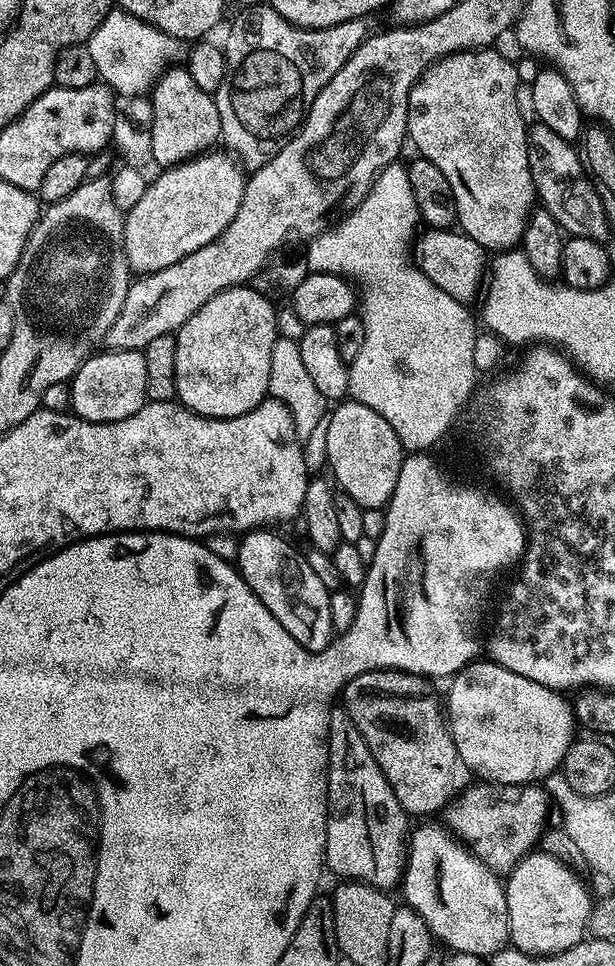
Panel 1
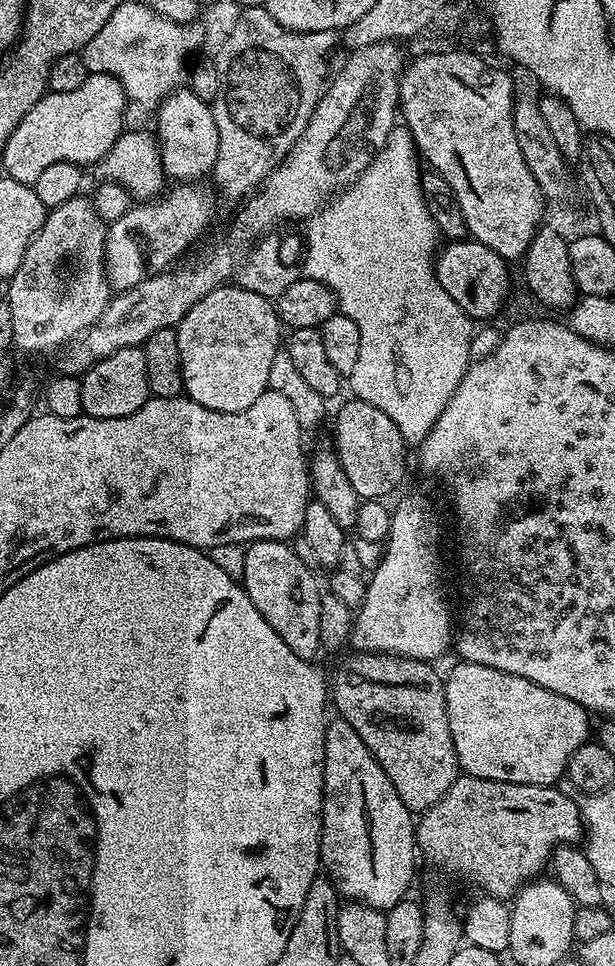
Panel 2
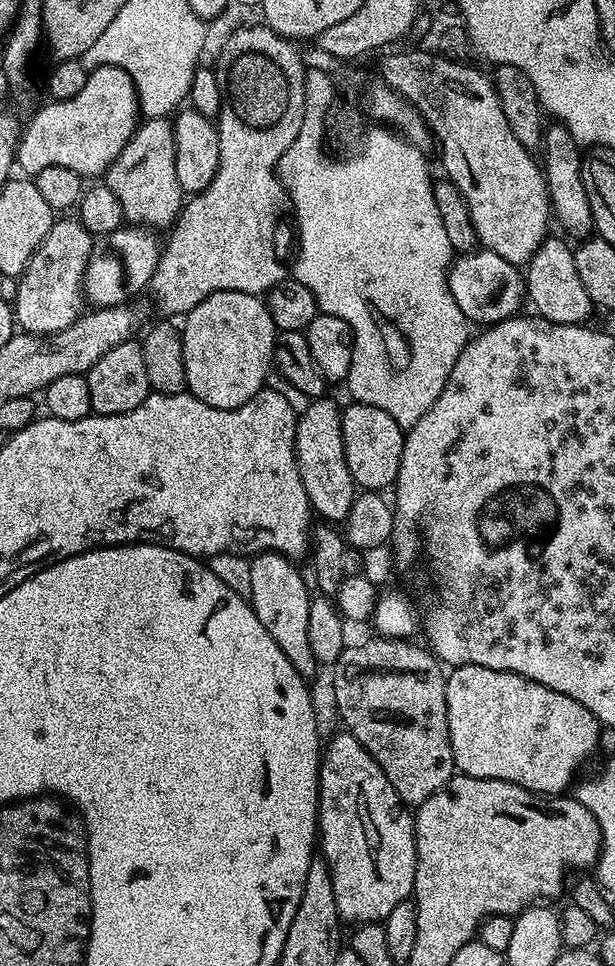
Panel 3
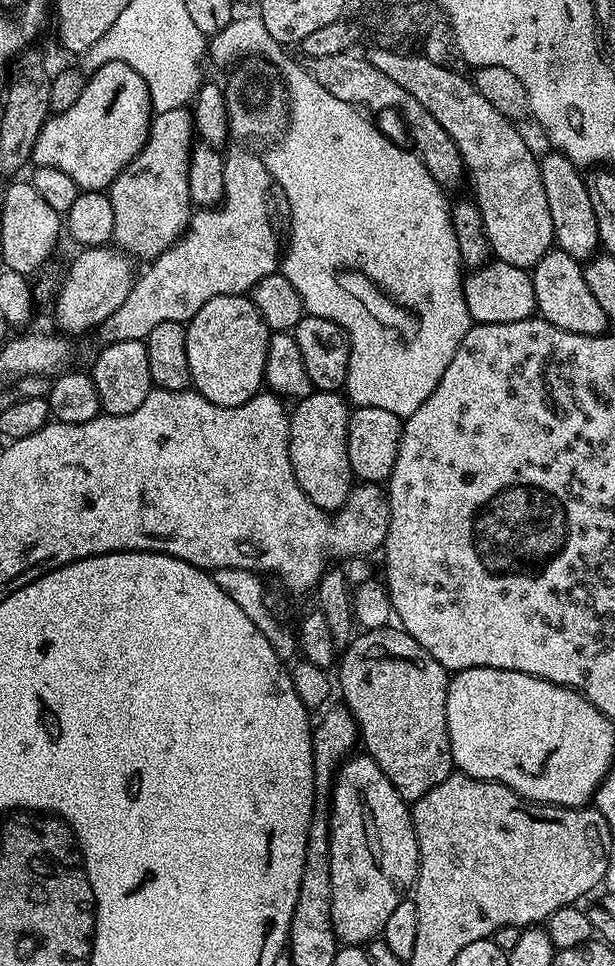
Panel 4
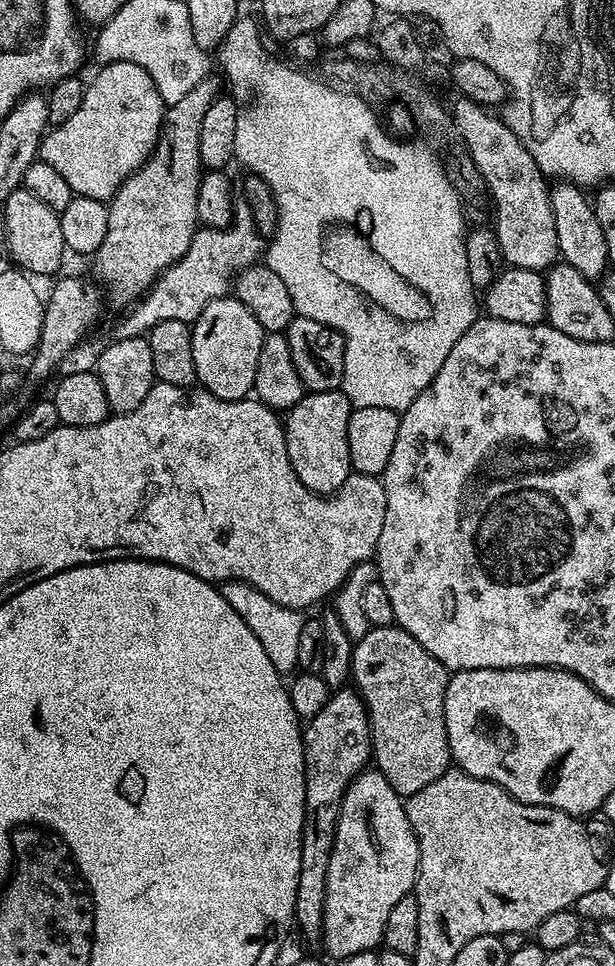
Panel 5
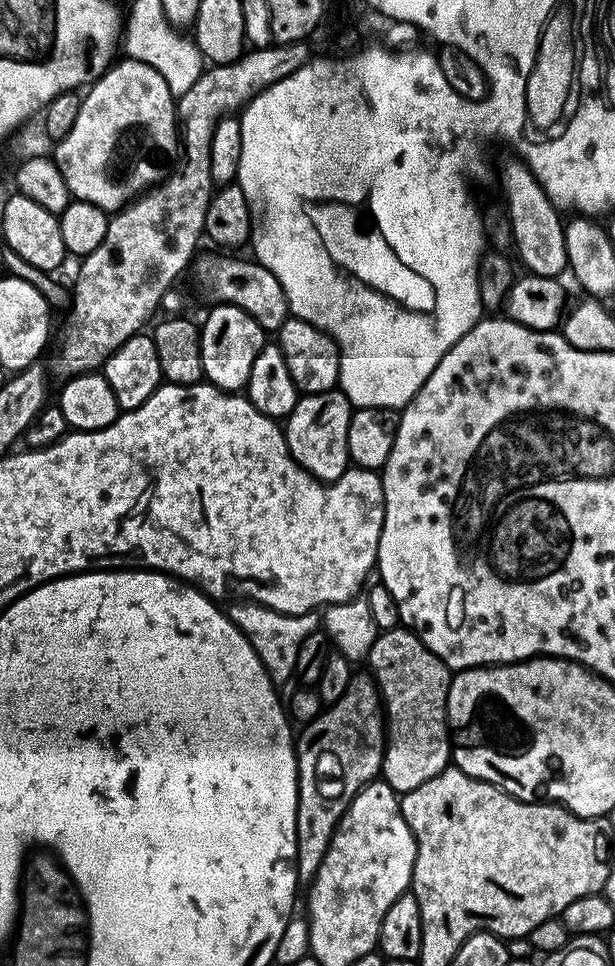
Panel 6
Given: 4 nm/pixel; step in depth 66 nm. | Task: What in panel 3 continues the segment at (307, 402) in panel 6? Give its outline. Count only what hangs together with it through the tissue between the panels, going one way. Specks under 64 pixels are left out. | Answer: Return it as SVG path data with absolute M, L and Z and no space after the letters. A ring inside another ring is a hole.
M316 398L309 403L304 412L299 413L294 429L296 438L296 465L302 478L302 486L306 490L308 504L313 513L320 516L321 521L347 521L350 510L354 506L358 489L352 481L350 470L346 466L346 450L342 442L341 405L336 405L329 398Z

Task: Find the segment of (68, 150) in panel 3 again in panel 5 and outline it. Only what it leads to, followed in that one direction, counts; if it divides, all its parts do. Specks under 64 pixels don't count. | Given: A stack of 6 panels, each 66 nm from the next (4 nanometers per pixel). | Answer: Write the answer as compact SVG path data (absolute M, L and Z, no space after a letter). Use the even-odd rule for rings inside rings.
M114 61L112 64L103 65L99 70L101 72L92 81L87 81L82 106L78 106L77 112L70 114L66 122L55 125L43 137L38 156L50 166L54 166L54 170L58 170L62 178L66 178L75 195L108 202L122 183L121 177L116 177L116 143L125 136L138 151L147 153L160 138L166 105L159 96L154 79L134 62Z

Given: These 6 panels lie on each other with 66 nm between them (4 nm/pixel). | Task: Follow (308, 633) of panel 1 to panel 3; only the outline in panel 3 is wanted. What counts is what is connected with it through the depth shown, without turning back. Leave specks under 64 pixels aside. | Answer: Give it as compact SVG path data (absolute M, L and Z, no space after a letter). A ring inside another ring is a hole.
M279 552L257 553L251 559L251 594L248 597L262 626L270 631L270 636L281 646L282 652L290 658L291 665L303 678L310 680L318 670L318 663L308 640L308 614L311 592L295 564L289 557Z

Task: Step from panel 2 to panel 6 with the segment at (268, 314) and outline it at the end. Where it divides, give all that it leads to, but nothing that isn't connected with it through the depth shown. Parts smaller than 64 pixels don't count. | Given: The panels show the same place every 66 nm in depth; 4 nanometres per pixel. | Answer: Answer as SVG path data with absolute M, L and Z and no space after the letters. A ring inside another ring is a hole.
M217 303L212 307L216 308L210 309L204 324L202 320L199 325L204 380L224 392L236 394L248 387L250 366L254 366L258 350L266 343L266 329L238 306Z

